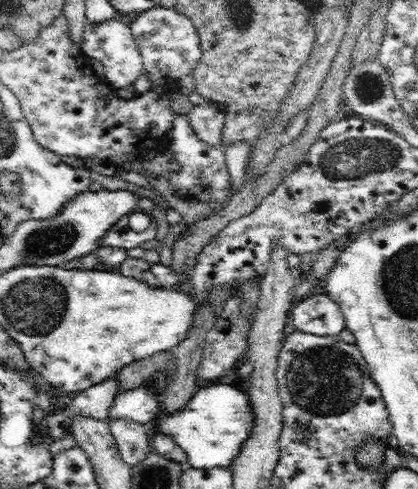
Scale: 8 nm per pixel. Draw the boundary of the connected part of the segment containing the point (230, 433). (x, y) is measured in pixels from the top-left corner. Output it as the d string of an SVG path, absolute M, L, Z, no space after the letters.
M219 380L203 383L190 398L185 410L176 413L159 410L149 429L172 437L187 454L188 467L212 469L218 466L231 466L231 462L238 456L244 442L250 436L254 420L249 394L226 381Z

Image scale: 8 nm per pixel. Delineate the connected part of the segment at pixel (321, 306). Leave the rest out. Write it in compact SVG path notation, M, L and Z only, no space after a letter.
M321 290L299 301L290 311L290 327L316 336L340 335L346 320L340 306Z

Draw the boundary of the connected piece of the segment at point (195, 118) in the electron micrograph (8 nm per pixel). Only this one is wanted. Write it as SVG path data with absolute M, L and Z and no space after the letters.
M210 101L194 105L187 115L202 142L216 147L222 145L222 130L227 114L218 103Z

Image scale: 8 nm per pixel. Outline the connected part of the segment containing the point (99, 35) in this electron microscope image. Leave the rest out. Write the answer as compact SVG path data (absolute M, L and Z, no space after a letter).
M121 16L104 20L100 24L84 22L84 34L80 40L80 48L88 58L96 58L102 62L106 80L112 88L121 89L133 85L140 75L143 74L143 58L128 24L124 24Z

